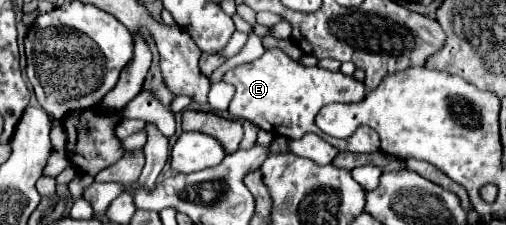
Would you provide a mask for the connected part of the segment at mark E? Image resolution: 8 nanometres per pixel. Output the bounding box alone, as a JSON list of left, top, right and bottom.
[222,49,380,153]

